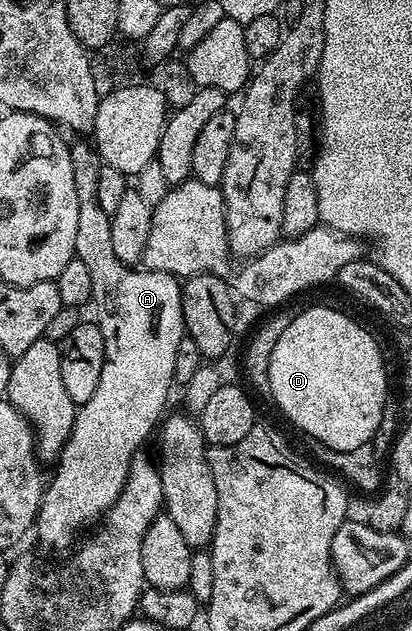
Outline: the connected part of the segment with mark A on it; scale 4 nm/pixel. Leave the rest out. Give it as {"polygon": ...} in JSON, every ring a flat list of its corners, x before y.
{"polygon":[[91,141,73,142,69,145,72,158,72,172,75,179,77,206,86,208,86,200,90,203,90,220,96,227,102,228,102,240,105,241,104,252,98,260,89,257,86,260,88,271,92,274,92,308,98,311,96,323,104,334,106,347,106,365,100,370,100,386,96,386,96,394,88,398,75,411,74,429,64,446,62,455,56,461,58,473,49,477,42,494,42,504,38,508,36,533,50,548,71,547,70,542,77,534,78,528,85,524,93,525,105,516,116,502,116,498,124,488,124,482,130,473,130,463,135,456,143,451,142,443,155,435,164,413,167,411,166,399,170,396,170,388,174,384,172,365,176,363,176,350,186,331,182,317,182,287,179,277,170,272,148,272,134,266,121,264,113,253,111,220,108,212,99,204,96,197,97,179,102,167,101,157]]}

